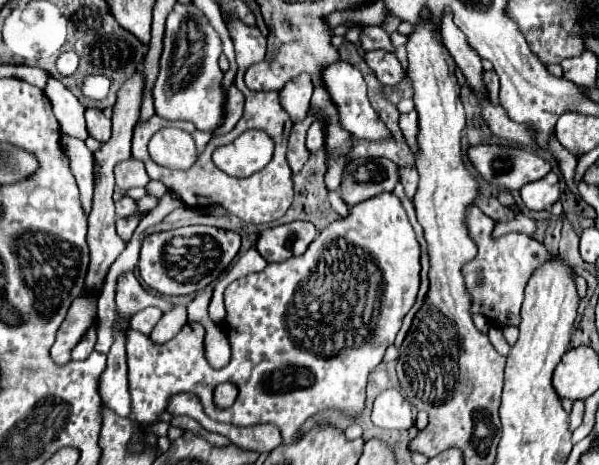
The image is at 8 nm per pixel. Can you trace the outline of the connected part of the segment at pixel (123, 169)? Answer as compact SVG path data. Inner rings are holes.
M130 157L116 165L116 185L120 189L128 191L132 187L146 187L148 181L150 181L150 177L148 177L142 161Z

